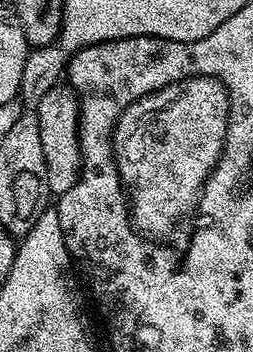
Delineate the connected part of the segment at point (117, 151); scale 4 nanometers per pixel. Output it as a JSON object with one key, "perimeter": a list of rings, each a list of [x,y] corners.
{"perimeter":[[[191,74],[185,80],[168,84],[126,106],[112,132],[112,153],[137,232],[148,238],[164,236],[179,220],[197,211],[200,193],[224,149],[229,110],[228,87],[222,81]]]}

